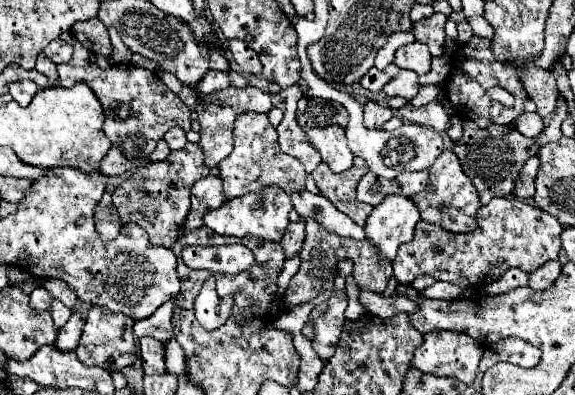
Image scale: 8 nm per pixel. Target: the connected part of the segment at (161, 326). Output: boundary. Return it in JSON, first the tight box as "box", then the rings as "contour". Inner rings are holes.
{"box":[134,302,176,342],"contour":[[[166,302],[162,304],[148,320],[140,320],[134,324],[134,336],[152,336],[160,342],[168,342],[174,336],[174,324],[172,316],[176,310],[176,302]]]}

